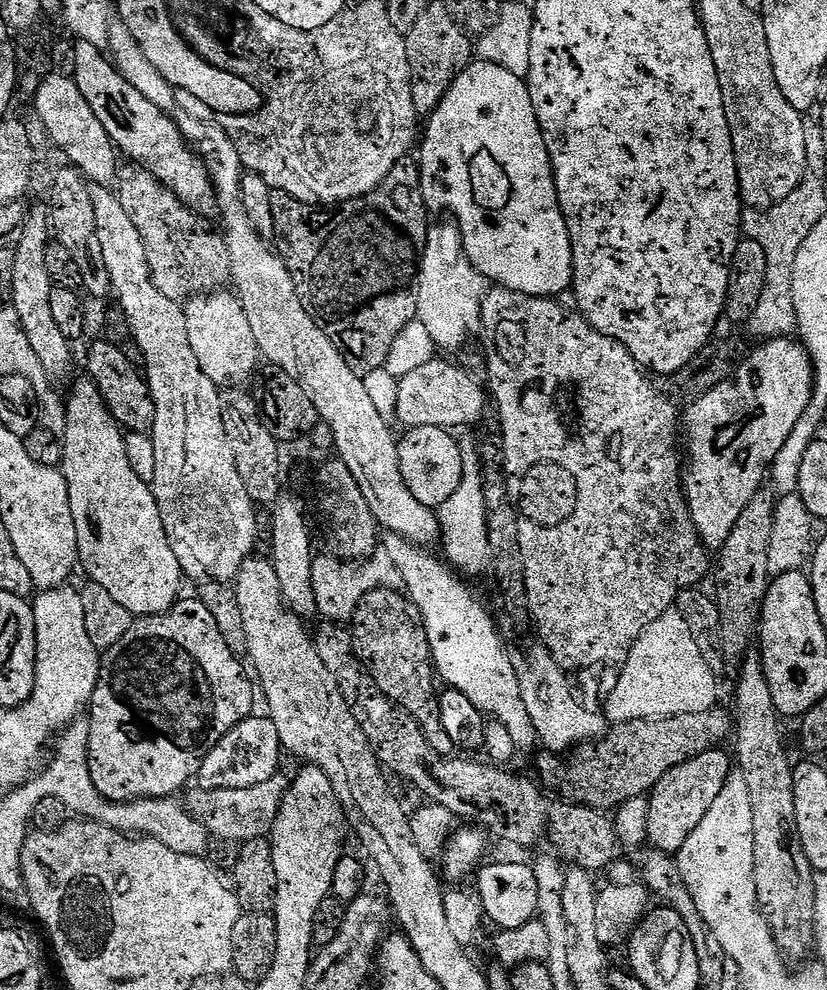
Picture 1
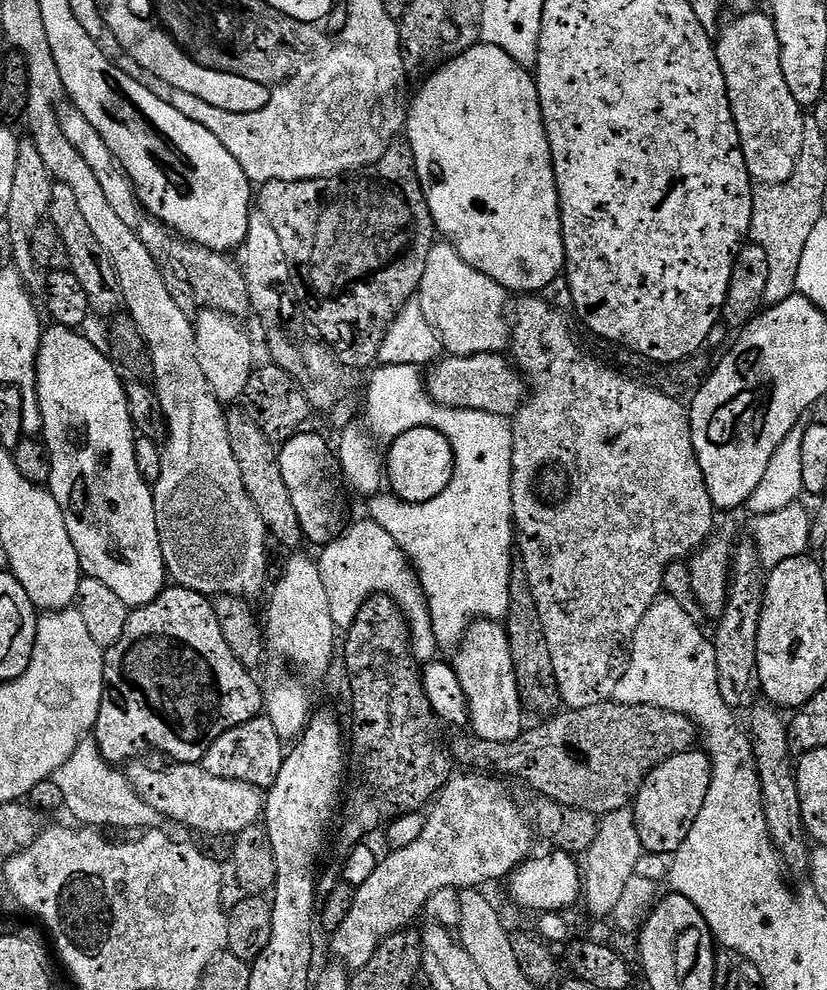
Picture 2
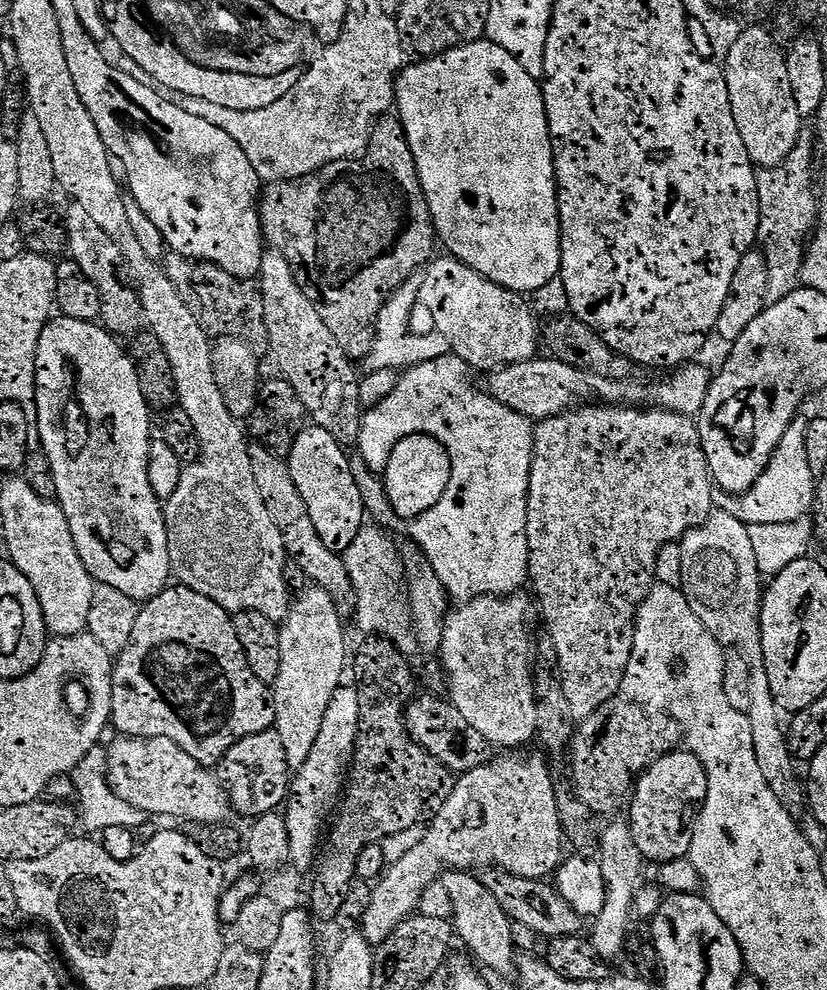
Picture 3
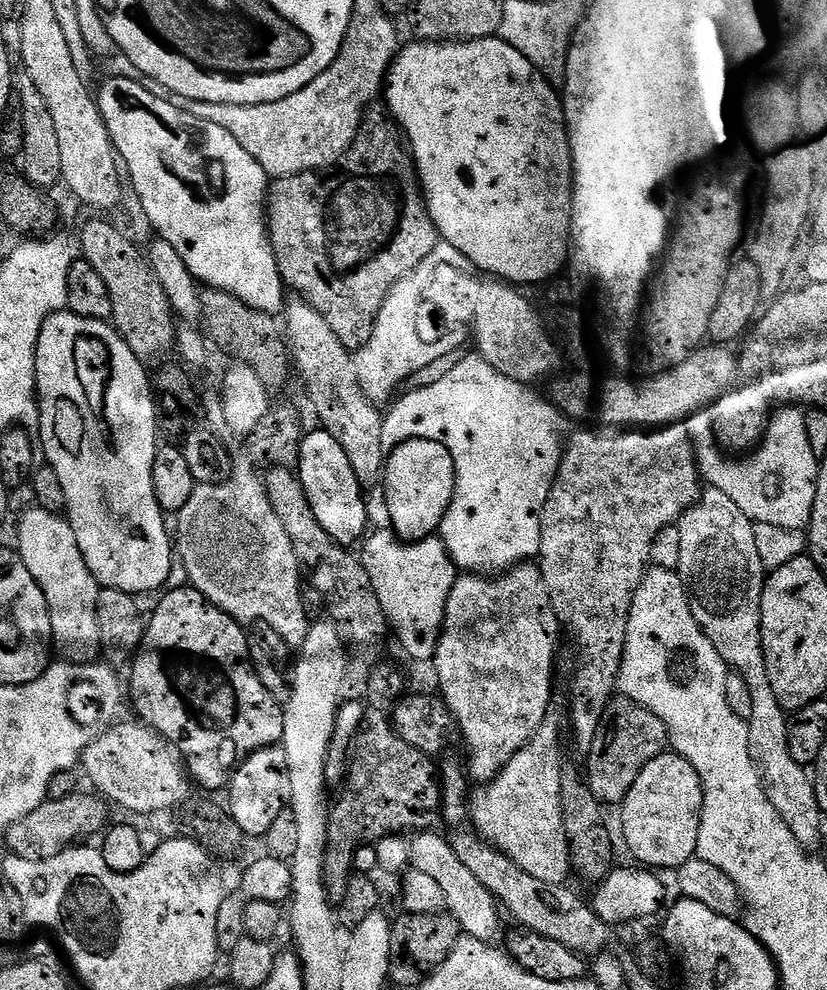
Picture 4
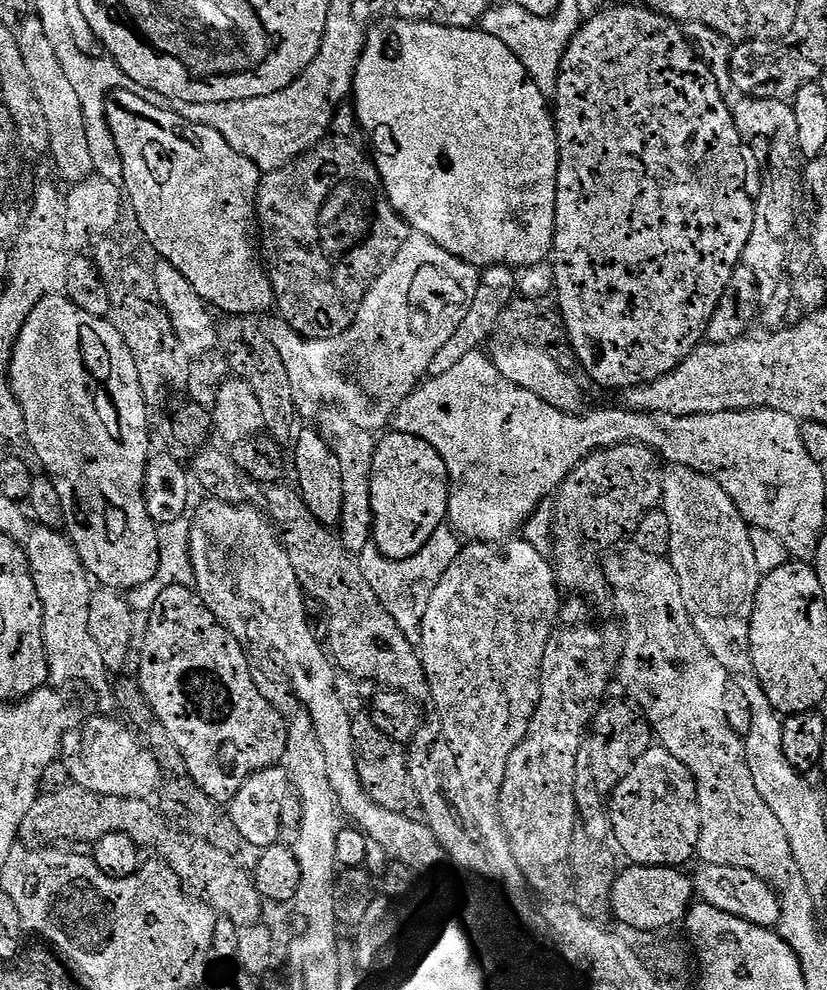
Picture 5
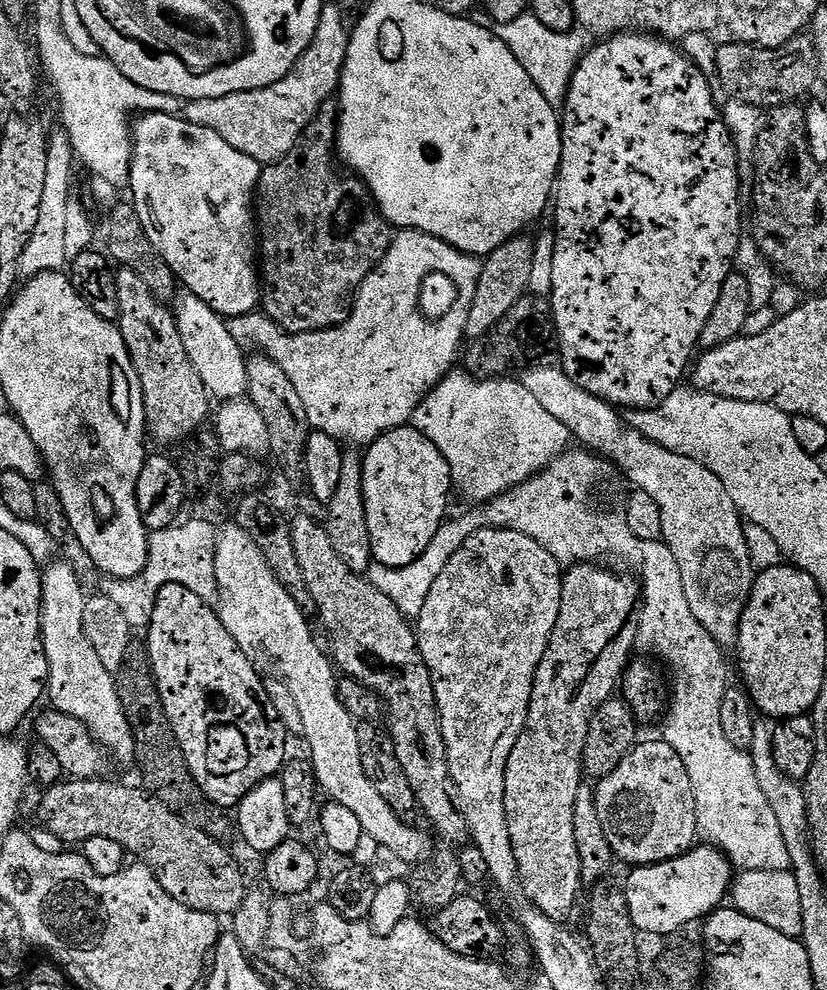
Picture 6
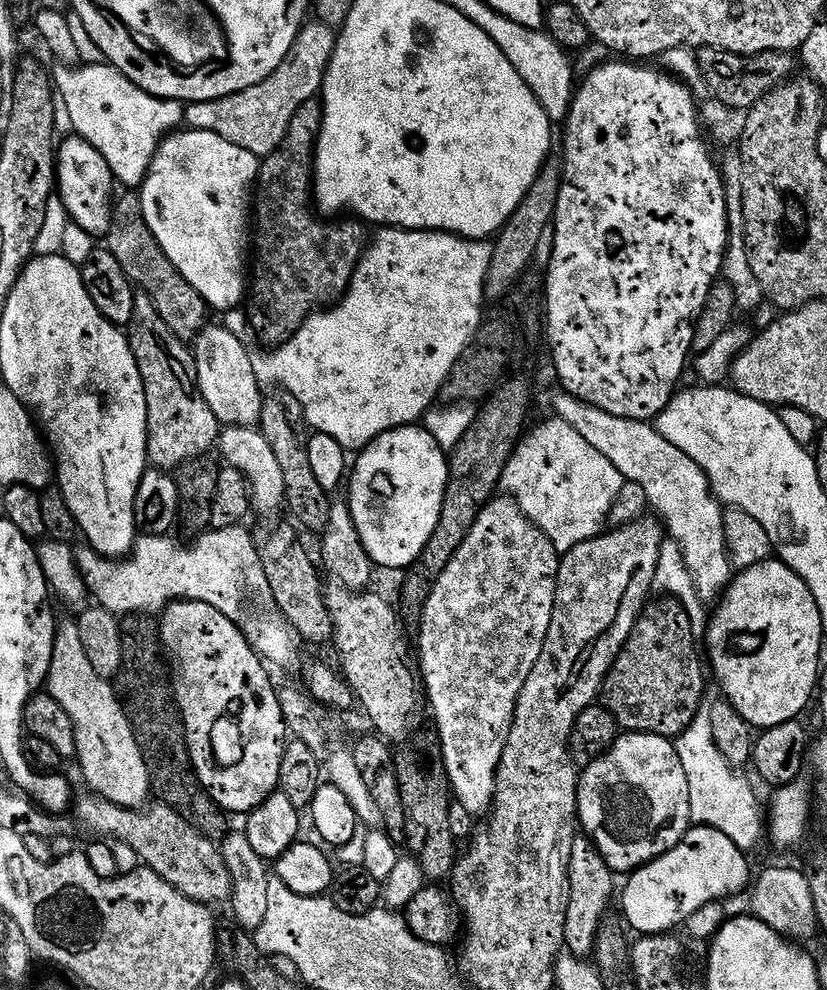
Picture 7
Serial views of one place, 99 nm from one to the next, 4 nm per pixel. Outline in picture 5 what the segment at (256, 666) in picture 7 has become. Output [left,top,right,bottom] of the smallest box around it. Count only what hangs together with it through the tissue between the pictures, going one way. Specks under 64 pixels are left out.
[138,584,289,801]

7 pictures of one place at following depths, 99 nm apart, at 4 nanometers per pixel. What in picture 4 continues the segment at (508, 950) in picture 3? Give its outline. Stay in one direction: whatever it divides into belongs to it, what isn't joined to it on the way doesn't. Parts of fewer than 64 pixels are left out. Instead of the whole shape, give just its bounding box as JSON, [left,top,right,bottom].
[409,830,502,942]

